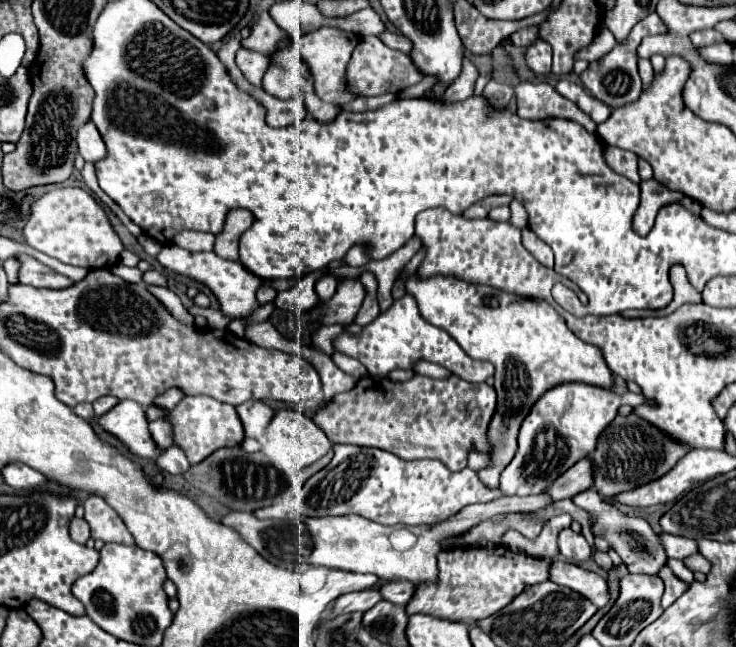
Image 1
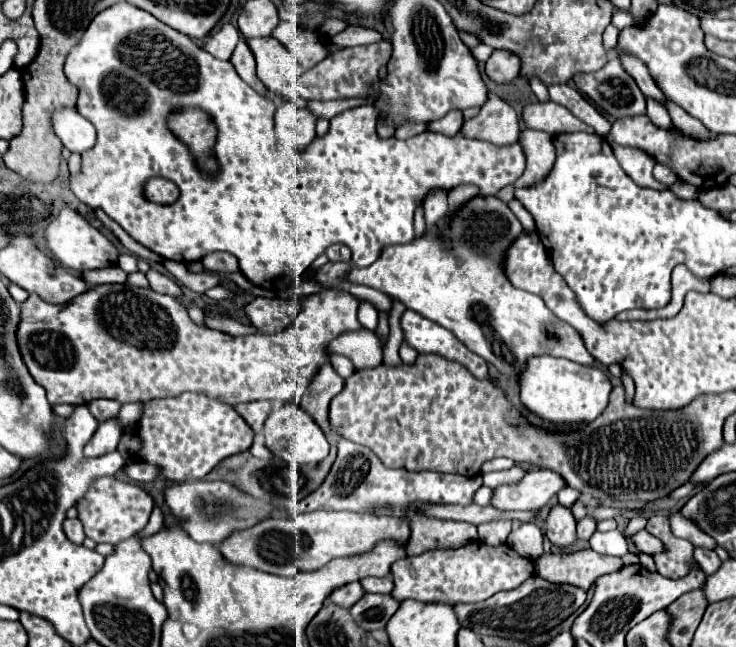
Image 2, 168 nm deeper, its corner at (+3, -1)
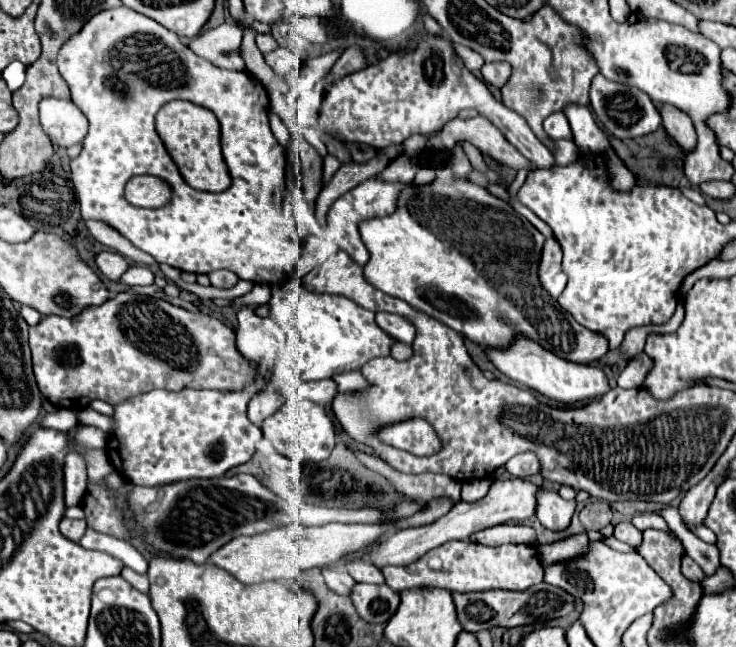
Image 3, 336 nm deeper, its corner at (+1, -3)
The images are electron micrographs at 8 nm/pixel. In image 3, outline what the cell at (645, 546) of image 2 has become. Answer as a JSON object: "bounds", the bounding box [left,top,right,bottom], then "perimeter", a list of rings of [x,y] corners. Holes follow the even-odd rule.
{"bounds":[614,521,642,547],"perimeter":[[[622,521],[622,523],[614,525],[614,537],[618,541],[624,541],[624,543],[632,545],[632,547],[642,543],[642,531],[638,531],[630,521]]]}

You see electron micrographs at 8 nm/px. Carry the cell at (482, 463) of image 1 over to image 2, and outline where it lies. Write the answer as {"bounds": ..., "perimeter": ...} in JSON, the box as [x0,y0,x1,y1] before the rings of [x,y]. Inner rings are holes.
{"bounds":[480,459,514,473],"perimeter":[[[490,459],[486,461],[482,467],[480,467],[480,473],[490,473],[490,471],[500,471],[500,469],[506,469],[506,467],[512,467],[514,461],[512,459]]]}

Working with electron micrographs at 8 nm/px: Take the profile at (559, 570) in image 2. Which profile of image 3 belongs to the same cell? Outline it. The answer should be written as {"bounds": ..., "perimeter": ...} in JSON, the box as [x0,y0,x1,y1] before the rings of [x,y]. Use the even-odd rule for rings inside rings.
{"bounds":[538,533,588,565],"perimeter":[[[576,533],[548,545],[538,545],[538,555],[540,555],[542,565],[548,565],[554,561],[564,561],[564,559],[582,555],[586,551],[586,545],[588,545],[586,533]]]}

